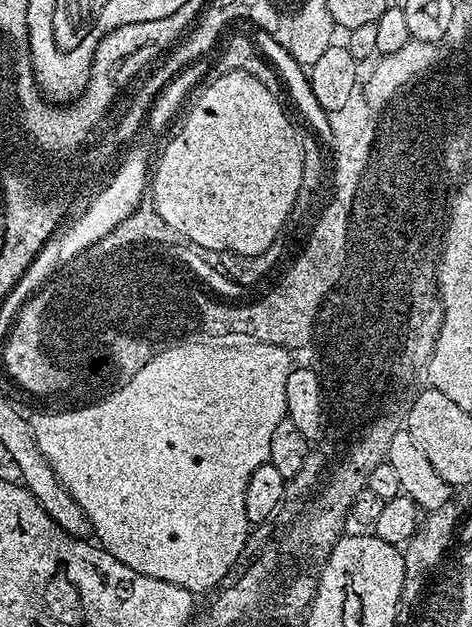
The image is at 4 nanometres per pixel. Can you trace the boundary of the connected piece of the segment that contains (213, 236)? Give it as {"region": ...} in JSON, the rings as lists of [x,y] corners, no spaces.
{"region":[[[231,72],[225,76],[215,77],[213,84],[196,100],[196,105],[188,112],[180,133],[164,148],[164,153],[154,164],[154,171],[150,176],[150,185],[156,190],[156,200],[159,200],[160,210],[168,221],[172,221],[173,230],[179,235],[181,232],[188,233],[191,241],[198,247],[204,247],[209,253],[219,254],[222,251],[237,252],[242,255],[256,255],[270,247],[269,240],[275,235],[276,228],[280,226],[284,213],[292,204],[295,196],[296,185],[300,176],[300,156],[297,153],[296,143],[293,141],[292,132],[288,128],[289,113],[284,113],[284,108],[272,97],[272,92],[267,88],[263,79],[248,76],[245,72]]]}

